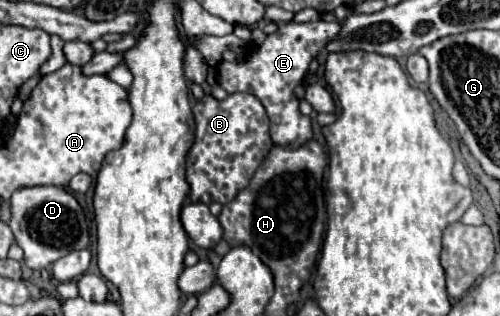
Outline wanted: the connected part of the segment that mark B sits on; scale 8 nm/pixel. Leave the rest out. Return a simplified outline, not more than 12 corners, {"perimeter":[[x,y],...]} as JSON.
{"perimeter":[[252,93],[192,107],[190,201],[230,203],[272,149]]}

